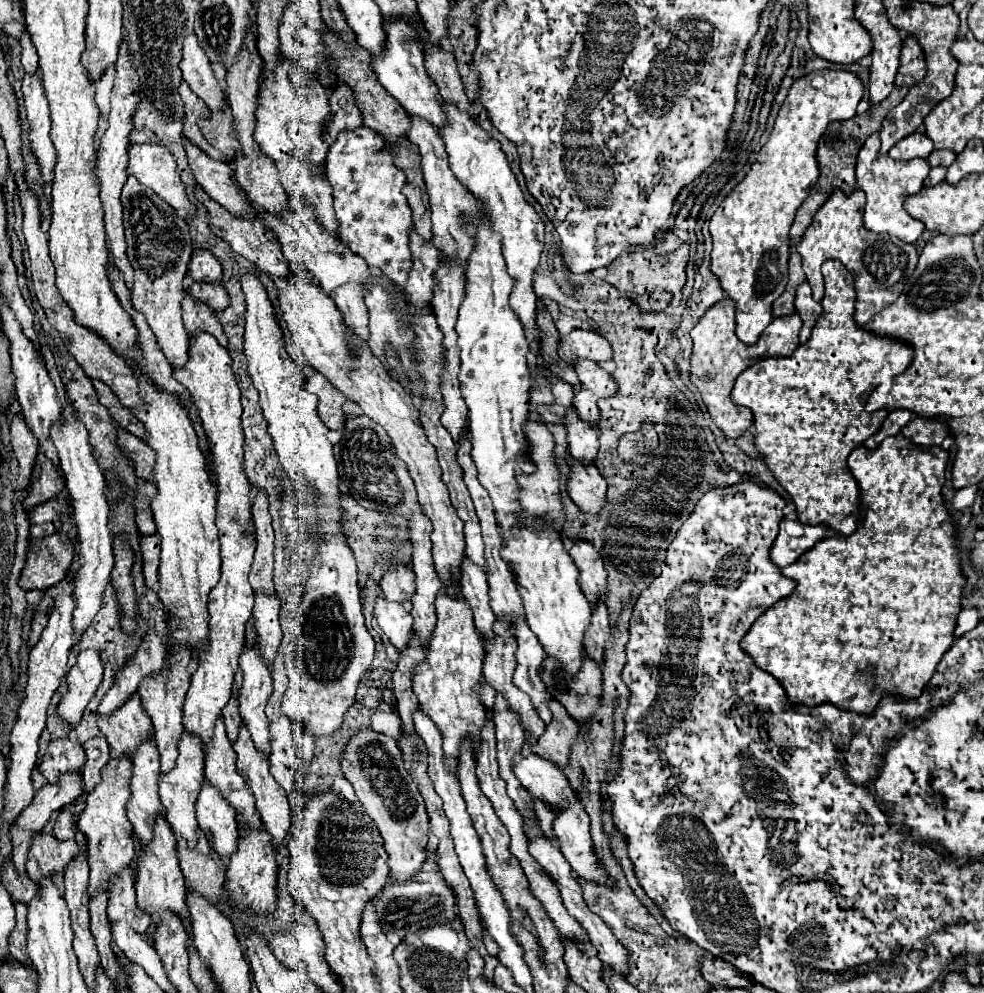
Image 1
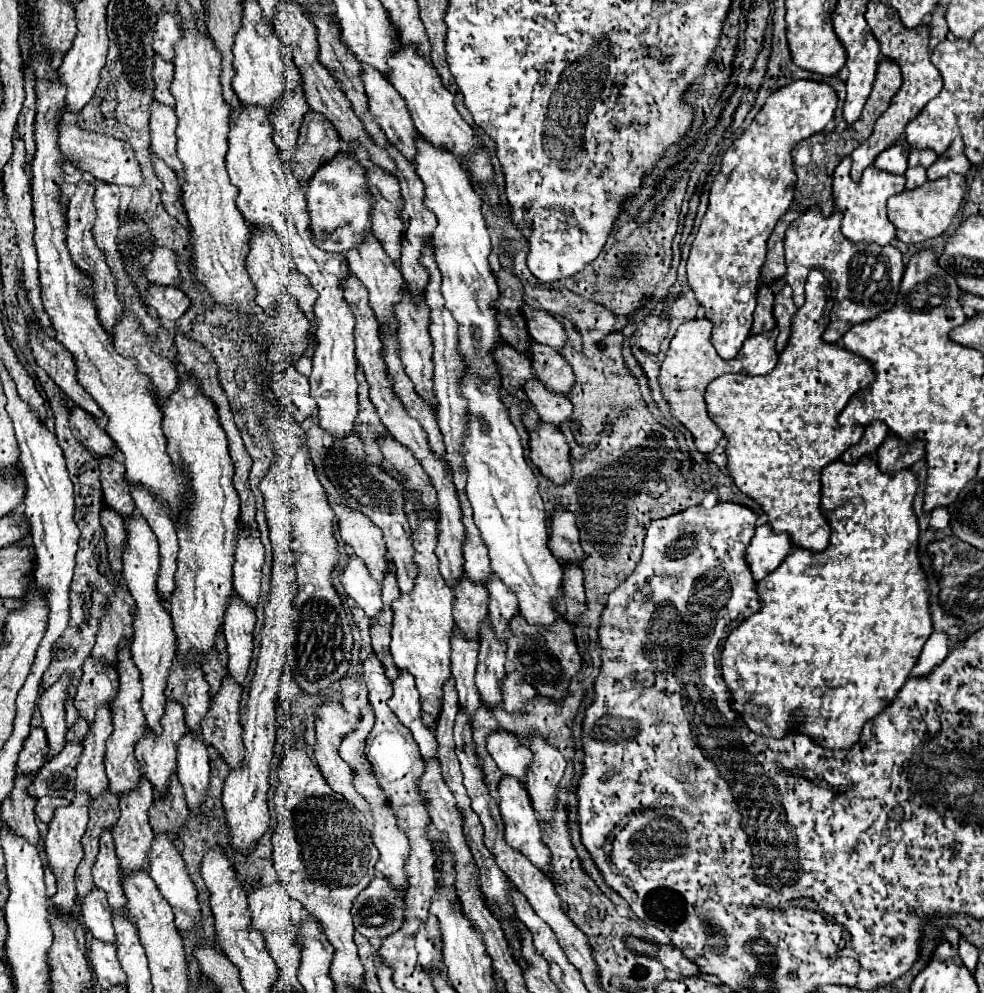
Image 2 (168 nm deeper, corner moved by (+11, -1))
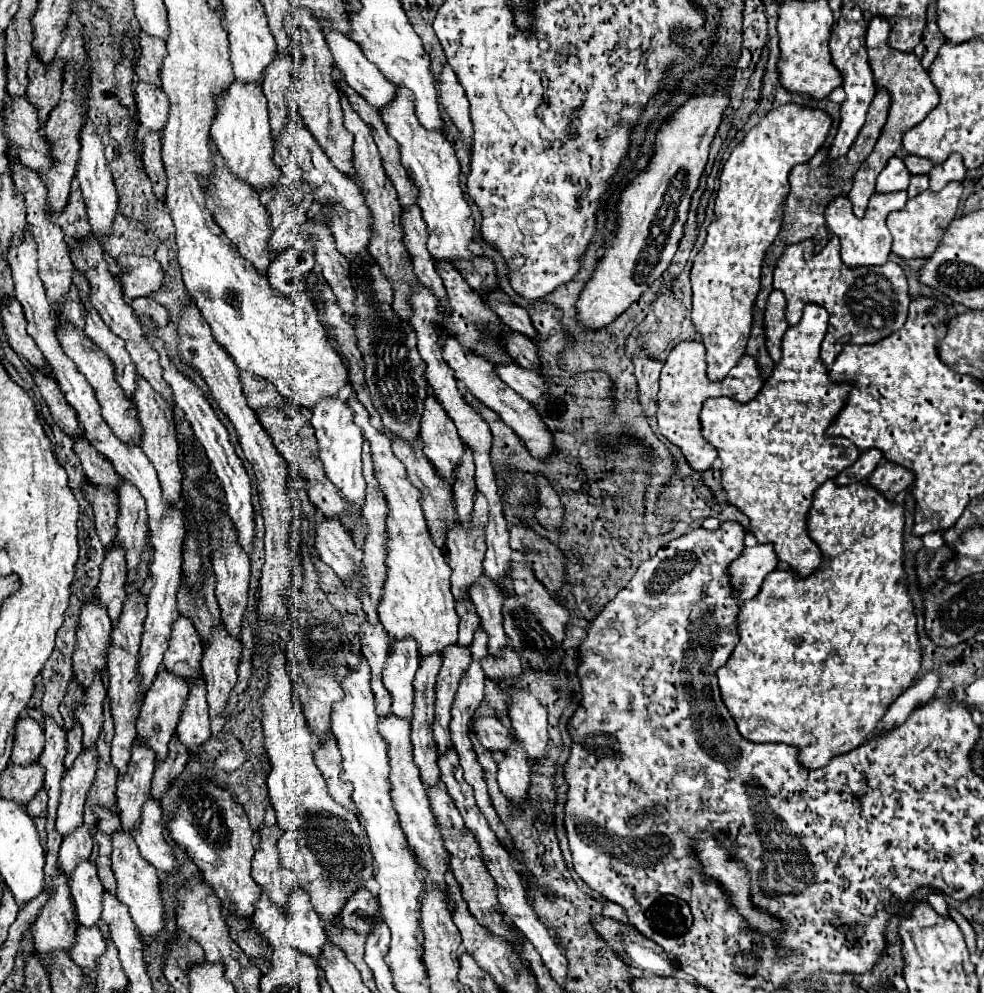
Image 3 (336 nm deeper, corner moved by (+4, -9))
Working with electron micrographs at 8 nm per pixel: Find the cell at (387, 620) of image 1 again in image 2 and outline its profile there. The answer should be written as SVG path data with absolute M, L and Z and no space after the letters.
M348 554L346 568L340 572L340 582L344 586L344 592L360 604L368 618L374 618L382 610L380 584L370 576L362 558L358 558L356 554Z

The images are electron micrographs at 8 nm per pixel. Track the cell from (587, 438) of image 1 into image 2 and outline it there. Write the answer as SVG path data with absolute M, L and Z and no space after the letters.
M532 378L532 382L524 386L524 392L532 402L534 410L540 414L542 422L550 422L558 426L560 422L566 422L572 416L570 400L564 394L556 394L554 390L548 390L544 384L540 384L540 380Z

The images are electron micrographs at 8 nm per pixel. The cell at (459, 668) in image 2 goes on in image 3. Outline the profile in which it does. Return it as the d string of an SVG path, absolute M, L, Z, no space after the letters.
M457 604L457 614L459 614L459 640L457 640L457 644L463 648L471 648L473 636L479 630L479 616L475 614L475 606L459 606Z

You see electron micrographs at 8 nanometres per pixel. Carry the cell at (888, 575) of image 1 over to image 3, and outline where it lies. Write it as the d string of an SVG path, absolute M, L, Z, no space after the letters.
M827 480L817 492L815 492L815 502L811 506L811 518L807 518L809 522L809 534L811 538L817 542L817 546L823 552L823 566L819 566L819 570L815 574L809 576L799 576L797 572L789 570L789 568L777 568L775 572L771 572L759 594L747 602L741 604L741 612L739 612L739 644L735 646L731 658L727 660L727 664L719 670L717 678L719 678L719 690L723 696L725 706L729 708L731 716L737 722L739 732L743 734L743 738L751 740L751 742L785 742L791 744L795 748L799 748L799 758L803 762L803 766L807 768L821 768L825 766L831 758L851 752L855 746L861 746L869 732L875 730L875 726L881 722L881 718L885 716L885 712L889 710L889 706L899 698L899 694L903 690L907 690L919 668L921 668L921 646L919 646L919 636L917 636L917 618L913 614L913 600L909 596L909 586L907 586L907 574L905 574L905 566L903 566L903 530L905 530L905 504L897 504L885 498L883 492L879 492L877 488L869 486L867 482L859 482L859 484L849 484L849 486L839 486L835 484L835 480Z

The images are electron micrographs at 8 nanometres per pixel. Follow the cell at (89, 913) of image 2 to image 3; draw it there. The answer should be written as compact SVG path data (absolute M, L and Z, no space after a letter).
M91 862L79 864L69 878L69 886L79 924L97 926L103 912L103 892L105 892L97 876L97 868L91 866Z

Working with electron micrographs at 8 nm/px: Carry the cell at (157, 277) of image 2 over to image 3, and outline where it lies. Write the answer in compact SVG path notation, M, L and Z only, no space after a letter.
M123 254L119 264L123 266L123 296L127 300L149 296L163 286L165 272L155 258Z

